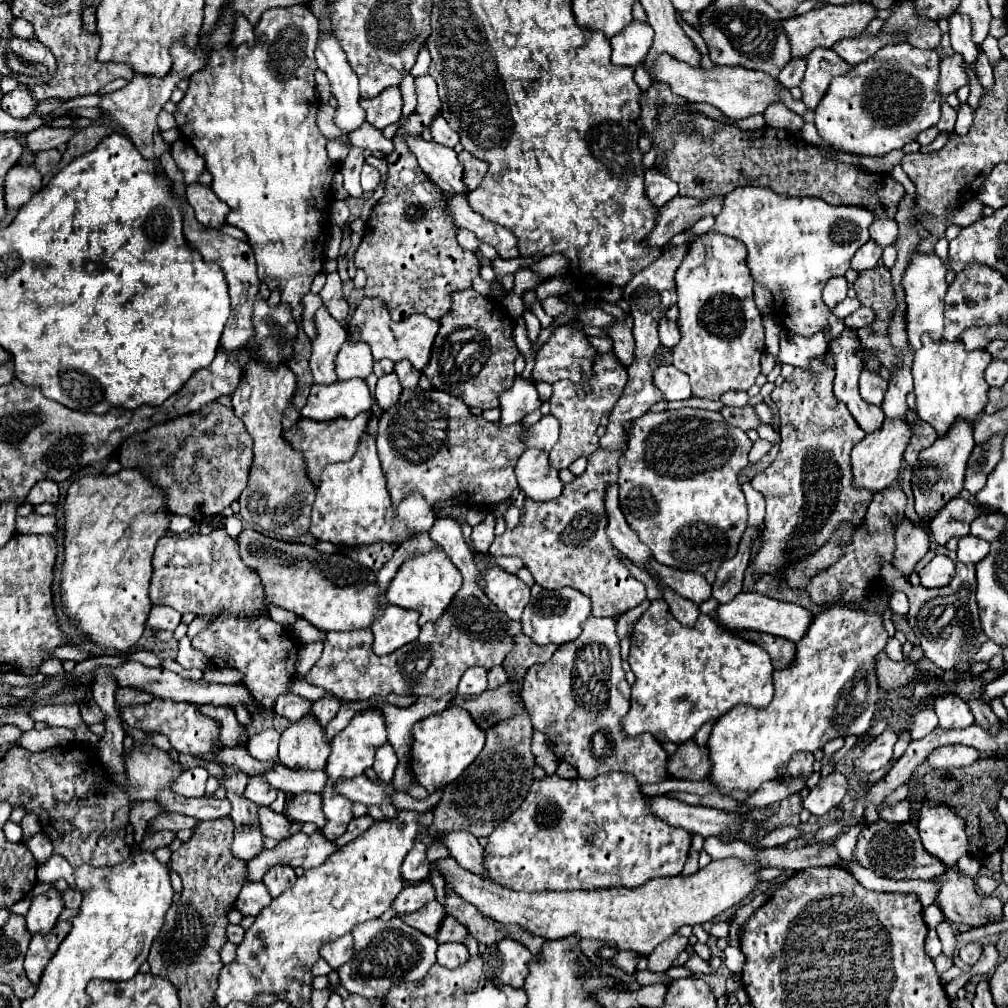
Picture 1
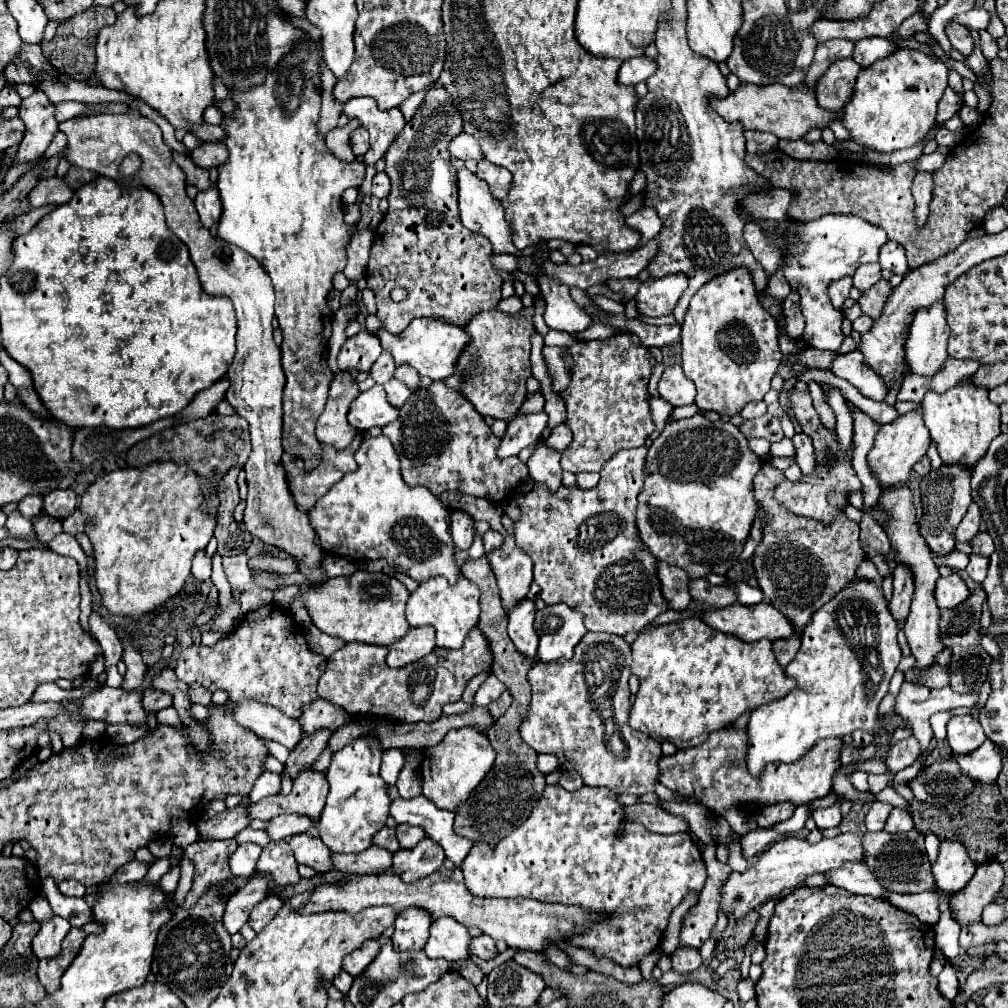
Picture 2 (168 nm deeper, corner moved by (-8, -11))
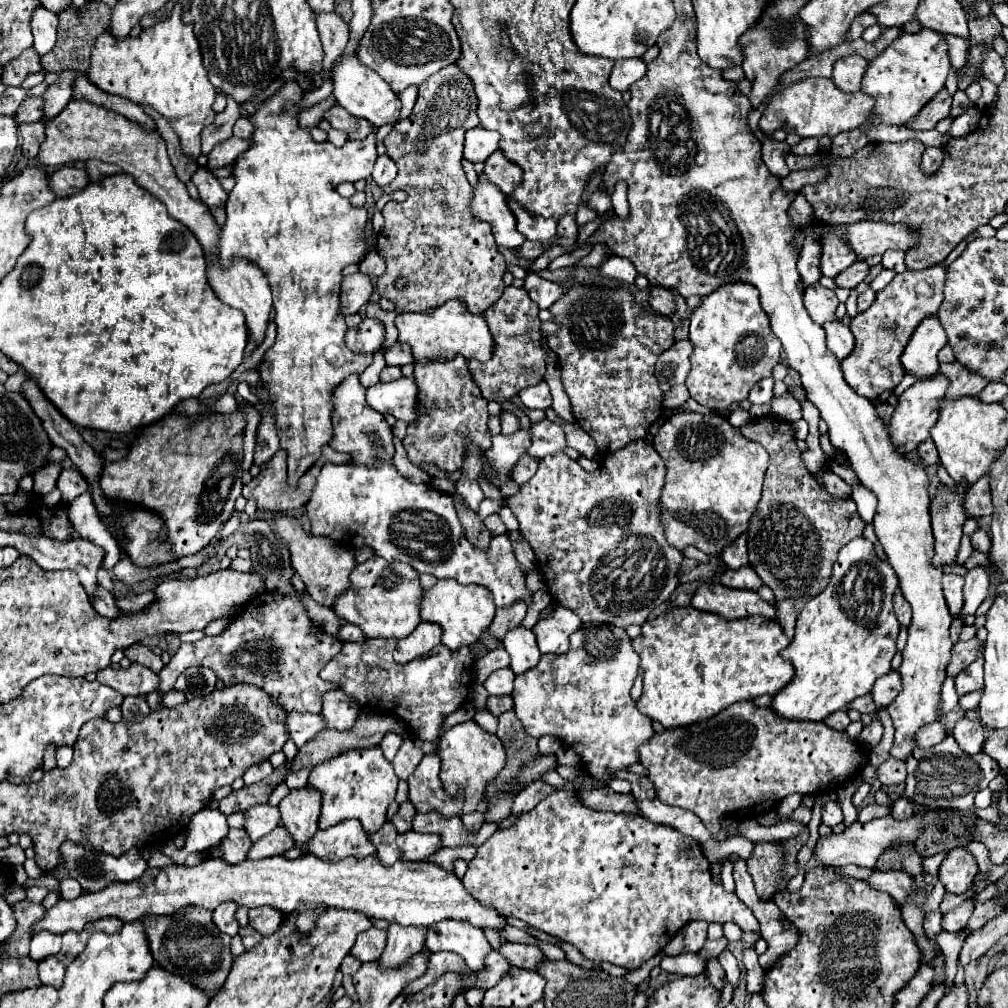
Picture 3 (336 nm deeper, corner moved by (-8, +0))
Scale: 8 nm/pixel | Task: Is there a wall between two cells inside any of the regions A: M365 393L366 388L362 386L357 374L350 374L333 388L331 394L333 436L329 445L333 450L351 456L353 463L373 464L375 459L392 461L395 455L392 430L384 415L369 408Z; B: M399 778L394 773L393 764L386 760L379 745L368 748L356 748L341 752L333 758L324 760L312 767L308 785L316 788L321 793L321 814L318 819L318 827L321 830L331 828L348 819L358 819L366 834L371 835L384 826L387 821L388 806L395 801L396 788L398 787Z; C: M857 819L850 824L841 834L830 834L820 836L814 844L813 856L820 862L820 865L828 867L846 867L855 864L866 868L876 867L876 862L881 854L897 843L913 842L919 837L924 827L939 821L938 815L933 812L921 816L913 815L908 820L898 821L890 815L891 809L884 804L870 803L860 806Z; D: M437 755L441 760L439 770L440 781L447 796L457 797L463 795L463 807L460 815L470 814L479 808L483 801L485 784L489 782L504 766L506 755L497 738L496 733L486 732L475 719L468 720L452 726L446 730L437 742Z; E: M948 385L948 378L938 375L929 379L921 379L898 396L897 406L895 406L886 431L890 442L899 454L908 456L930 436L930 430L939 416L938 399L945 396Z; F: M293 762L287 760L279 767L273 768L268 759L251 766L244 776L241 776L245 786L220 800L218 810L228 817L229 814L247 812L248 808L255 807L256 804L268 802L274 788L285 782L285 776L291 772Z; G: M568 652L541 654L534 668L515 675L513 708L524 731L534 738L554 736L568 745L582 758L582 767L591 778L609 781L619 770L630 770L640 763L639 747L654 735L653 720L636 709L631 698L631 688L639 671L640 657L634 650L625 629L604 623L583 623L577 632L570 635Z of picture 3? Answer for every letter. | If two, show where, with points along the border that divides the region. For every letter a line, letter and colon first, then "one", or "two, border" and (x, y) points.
A: one
B: one
C: two, border (889, 815), (876, 817), (864, 822), (856, 819)
D: one
E: one
F: two, border (274, 768), (263, 779), (245, 785)
G: one

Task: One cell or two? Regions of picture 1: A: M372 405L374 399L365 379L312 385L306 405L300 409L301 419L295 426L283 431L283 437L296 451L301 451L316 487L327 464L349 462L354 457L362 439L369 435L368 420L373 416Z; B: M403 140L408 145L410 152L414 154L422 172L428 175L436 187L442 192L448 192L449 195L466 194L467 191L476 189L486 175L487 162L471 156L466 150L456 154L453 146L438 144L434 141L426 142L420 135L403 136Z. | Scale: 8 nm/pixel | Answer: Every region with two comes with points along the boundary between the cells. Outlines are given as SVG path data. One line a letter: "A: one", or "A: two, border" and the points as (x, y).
A: two, border (370, 410), (361, 411), (351, 417), (340, 416), (325, 420), (305, 417), (301, 419)
B: two, border (458, 154), (456, 157), (462, 167), (462, 182), (467, 190)

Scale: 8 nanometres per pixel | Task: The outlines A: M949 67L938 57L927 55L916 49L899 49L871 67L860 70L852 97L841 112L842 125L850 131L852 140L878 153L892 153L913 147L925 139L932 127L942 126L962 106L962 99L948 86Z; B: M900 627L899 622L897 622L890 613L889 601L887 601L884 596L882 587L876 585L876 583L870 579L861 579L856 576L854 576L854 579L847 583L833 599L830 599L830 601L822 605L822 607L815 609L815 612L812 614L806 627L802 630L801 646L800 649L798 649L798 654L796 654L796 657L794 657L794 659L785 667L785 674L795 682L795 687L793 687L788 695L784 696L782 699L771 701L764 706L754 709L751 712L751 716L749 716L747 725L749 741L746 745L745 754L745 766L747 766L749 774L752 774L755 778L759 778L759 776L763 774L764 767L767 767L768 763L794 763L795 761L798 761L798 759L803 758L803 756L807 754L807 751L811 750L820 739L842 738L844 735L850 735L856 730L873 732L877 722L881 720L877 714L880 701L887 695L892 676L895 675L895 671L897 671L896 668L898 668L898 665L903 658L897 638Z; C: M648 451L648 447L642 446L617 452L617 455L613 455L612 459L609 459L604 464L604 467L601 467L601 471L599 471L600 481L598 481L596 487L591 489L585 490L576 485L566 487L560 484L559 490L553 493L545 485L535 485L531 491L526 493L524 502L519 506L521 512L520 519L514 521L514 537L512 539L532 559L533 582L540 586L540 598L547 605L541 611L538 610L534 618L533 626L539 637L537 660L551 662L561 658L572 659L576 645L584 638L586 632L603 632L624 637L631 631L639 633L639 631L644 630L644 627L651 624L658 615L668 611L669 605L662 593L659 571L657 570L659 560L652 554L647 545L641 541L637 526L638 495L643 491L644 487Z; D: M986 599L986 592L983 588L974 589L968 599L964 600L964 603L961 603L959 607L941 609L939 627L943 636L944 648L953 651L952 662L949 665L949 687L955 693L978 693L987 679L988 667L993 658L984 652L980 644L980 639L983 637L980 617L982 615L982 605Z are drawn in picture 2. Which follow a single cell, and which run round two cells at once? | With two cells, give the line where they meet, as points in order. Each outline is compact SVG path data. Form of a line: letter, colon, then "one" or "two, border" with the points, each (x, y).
A: two, border (948, 86), (937, 102), (935, 114), (937, 123)
B: one
C: two, border (547, 606), (549, 604), (565, 603), (577, 610), (583, 616), (583, 623), (587, 631)
D: one

